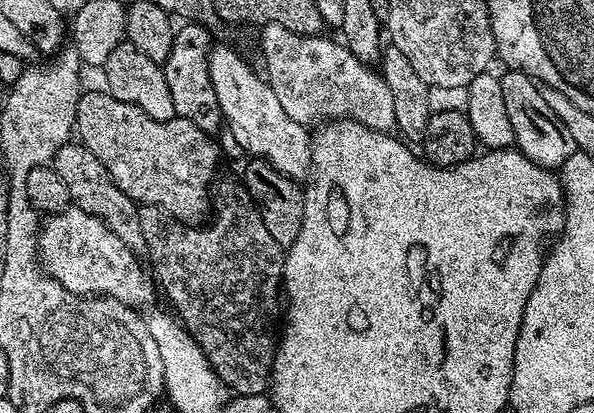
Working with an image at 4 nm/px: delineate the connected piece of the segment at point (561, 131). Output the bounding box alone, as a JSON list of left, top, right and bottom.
[499,69,577,168]

